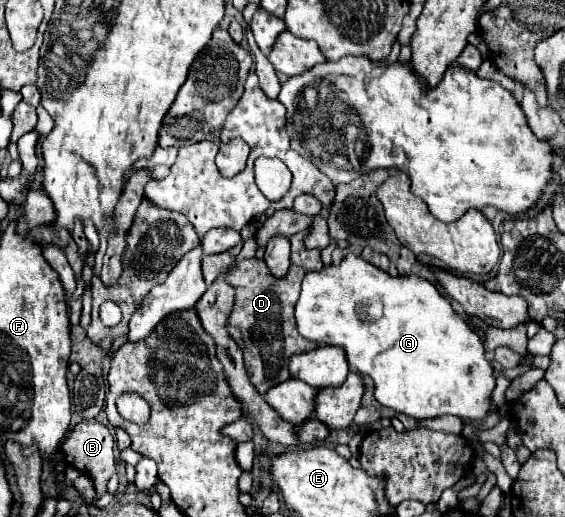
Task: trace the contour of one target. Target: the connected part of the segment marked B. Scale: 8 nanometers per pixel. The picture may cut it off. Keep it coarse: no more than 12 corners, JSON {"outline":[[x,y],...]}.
{"outline":[[94,420],[72,426],[64,460],[94,480],[116,474],[115,439]]}

